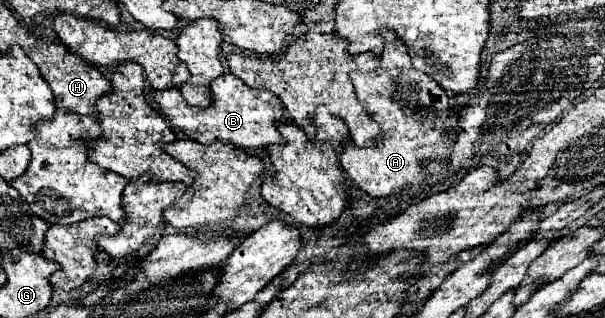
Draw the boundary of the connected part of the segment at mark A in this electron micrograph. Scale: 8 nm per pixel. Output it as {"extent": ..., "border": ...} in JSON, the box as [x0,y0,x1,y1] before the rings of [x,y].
{"extent":[340,30,454,198],"border":[[[382,30],[382,36],[384,52],[378,68],[370,74],[352,74],[352,82],[360,104],[372,114],[384,134],[380,146],[374,150],[348,144],[340,154],[340,164],[350,180],[372,198],[394,198],[402,188],[426,184],[428,172],[422,164],[426,160],[436,160],[440,154],[448,154],[454,138],[446,128],[450,118],[450,98],[446,92],[440,90],[432,78],[410,66],[408,48],[396,38],[396,34]]]}

